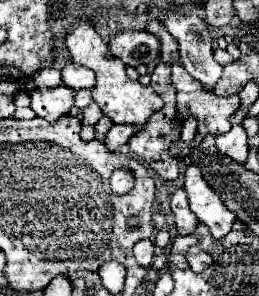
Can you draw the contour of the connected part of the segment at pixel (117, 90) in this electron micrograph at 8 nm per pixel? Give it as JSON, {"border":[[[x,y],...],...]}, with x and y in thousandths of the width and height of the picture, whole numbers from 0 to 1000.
{"border":[[[344,71],[290,78],[282,105],[259,118],[251,139],[259,139],[259,166],[274,172],[282,206],[367,240],[375,287],[351,301],[359,341],[390,361],[398,389],[413,389],[429,409],[521,422],[521,449],[537,449],[568,422],[575,395],[629,368],[629,334],[583,294],[552,294],[537,274],[506,274],[490,260],[483,213],[429,186],[429,172],[413,166],[413,145],[375,118],[375,105],[359,98]]]}

